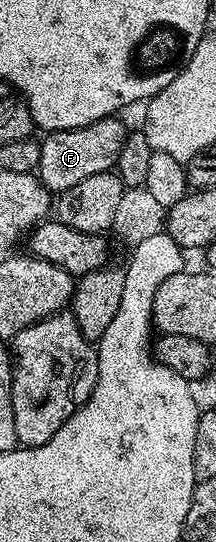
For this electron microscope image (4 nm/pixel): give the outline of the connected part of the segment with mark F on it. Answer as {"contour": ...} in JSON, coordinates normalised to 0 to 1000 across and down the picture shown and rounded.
{"contour":[[[546,212],[491,214],[449,225],[412,225],[412,232],[222,244],[194,253],[171,323],[222,354],[296,354],[319,351],[319,343],[356,343],[356,336],[389,328],[431,328],[431,321],[519,315],[546,304],[560,269],[579,269],[597,242],[593,231],[569,231],[551,220]]]}

